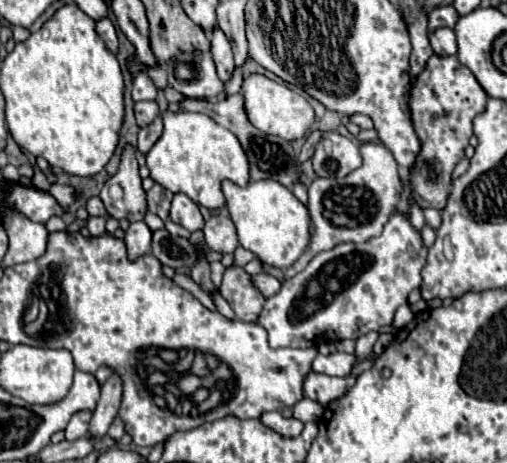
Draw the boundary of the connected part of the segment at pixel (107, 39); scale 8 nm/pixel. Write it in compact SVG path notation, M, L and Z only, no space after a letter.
M102 17L96 21L96 33L98 37L106 43L106 47L116 53L118 51L118 37L116 37L116 29L112 25L112 21L108 17Z

